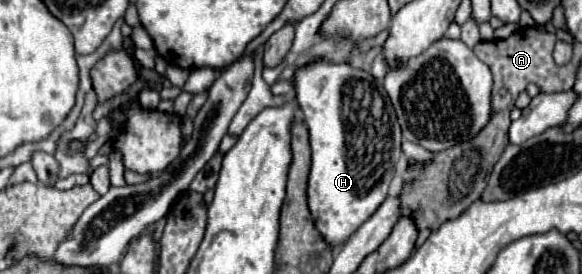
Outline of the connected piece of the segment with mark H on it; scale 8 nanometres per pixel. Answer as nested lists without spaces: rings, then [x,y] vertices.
[[[316,61],[296,71],[294,85],[312,145],[308,207],[318,231],[336,247],[386,199],[394,167],[402,155],[400,125],[384,89],[380,91],[376,79],[364,69]]]

